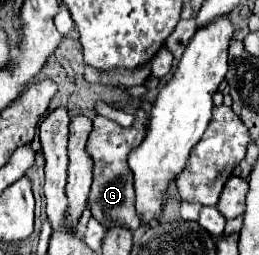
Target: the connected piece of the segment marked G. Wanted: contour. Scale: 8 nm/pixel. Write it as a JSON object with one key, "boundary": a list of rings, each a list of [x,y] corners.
{"boundary":[[[141,111],[131,127],[121,127],[105,117],[95,117],[93,131],[87,141],[87,149],[93,155],[93,185],[87,199],[87,209],[93,219],[105,227],[127,227],[129,231],[139,229],[139,215],[135,211],[135,189],[131,183],[131,169],[127,167],[127,155],[145,139],[145,113]]]}

